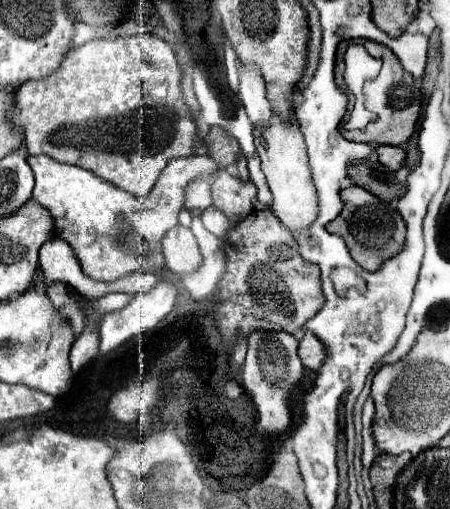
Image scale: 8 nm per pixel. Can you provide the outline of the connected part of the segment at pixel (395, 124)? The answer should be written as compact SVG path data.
M365 39L361 43L369 55L379 57L383 61L381 73L375 79L365 81L365 85L363 85L365 107L375 111L377 119L371 121L361 131L343 131L343 137L349 141L361 141L361 143L369 143L369 145L403 145L411 137L411 133L415 131L415 123L417 123L419 111L421 111L421 93L415 87L411 73L407 73L401 67L399 59L385 45L369 41L369 39Z

